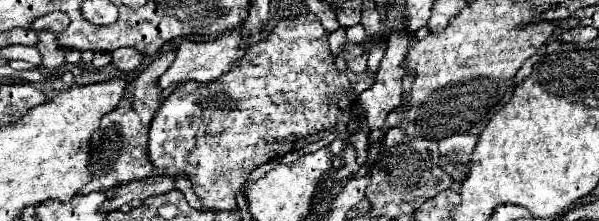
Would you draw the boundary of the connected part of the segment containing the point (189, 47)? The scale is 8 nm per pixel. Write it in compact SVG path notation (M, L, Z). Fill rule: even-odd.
M234 29L230 33L224 33L222 37L214 39L214 41L206 41L206 43L196 43L196 41L182 41L178 45L176 51L176 59L170 65L170 69L160 77L160 87L170 87L174 83L182 83L182 81L200 81L200 83L210 83L216 81L220 75L228 73L232 67L236 67L236 63L244 57L244 49L242 49L242 41L248 39L250 35L242 33L242 29Z

